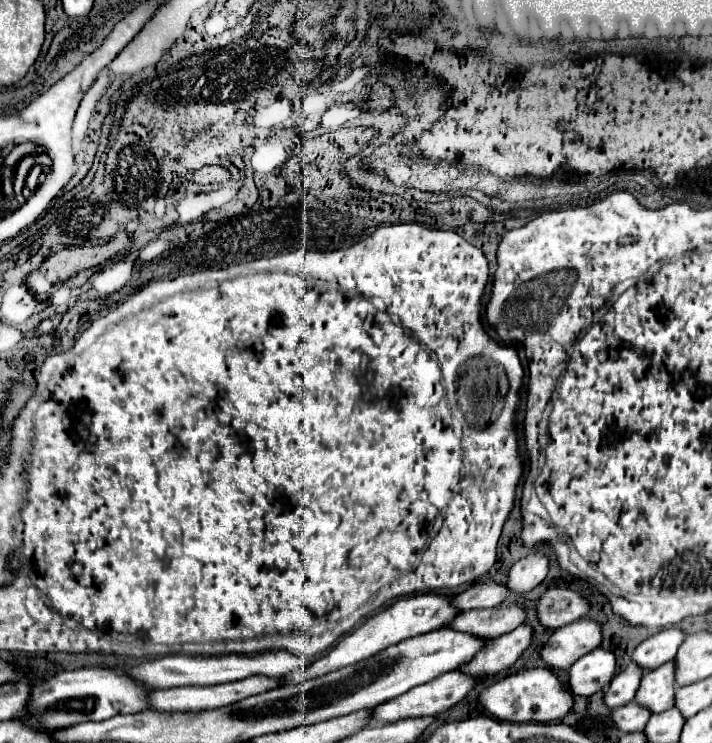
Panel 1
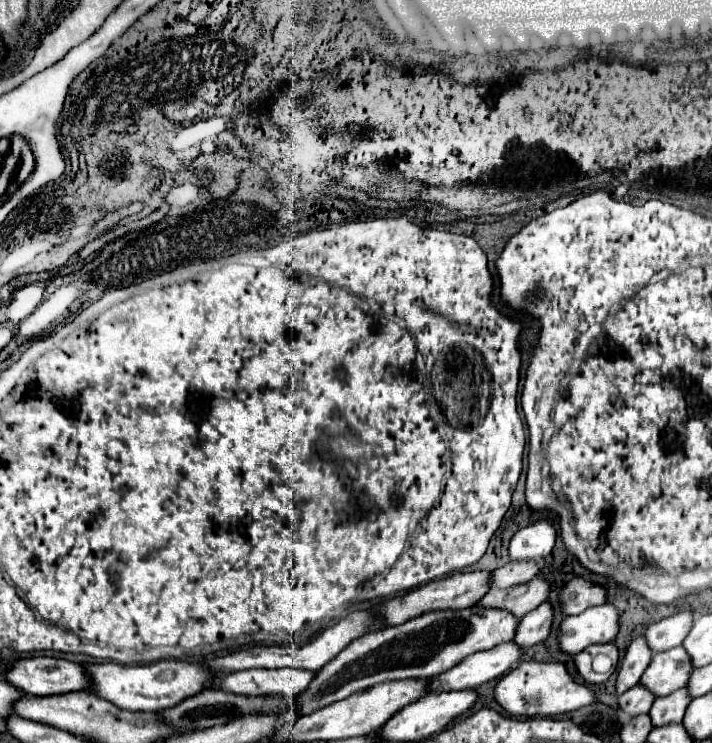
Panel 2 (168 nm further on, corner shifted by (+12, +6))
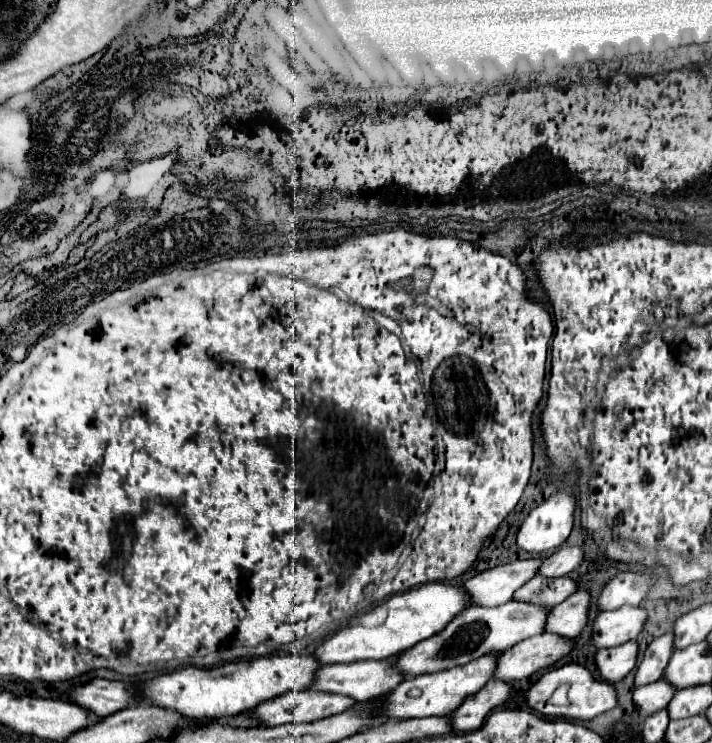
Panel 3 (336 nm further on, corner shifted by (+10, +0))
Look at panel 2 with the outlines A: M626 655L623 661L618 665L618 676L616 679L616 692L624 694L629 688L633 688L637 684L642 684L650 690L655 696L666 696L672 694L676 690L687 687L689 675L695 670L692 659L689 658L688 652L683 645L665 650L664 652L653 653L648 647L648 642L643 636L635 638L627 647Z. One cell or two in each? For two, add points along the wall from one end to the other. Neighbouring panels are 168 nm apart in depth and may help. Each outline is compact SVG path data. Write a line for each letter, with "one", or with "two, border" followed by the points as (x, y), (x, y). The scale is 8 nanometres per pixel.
A: two, border (653, 653), (647, 668), (640, 677), (640, 682)

